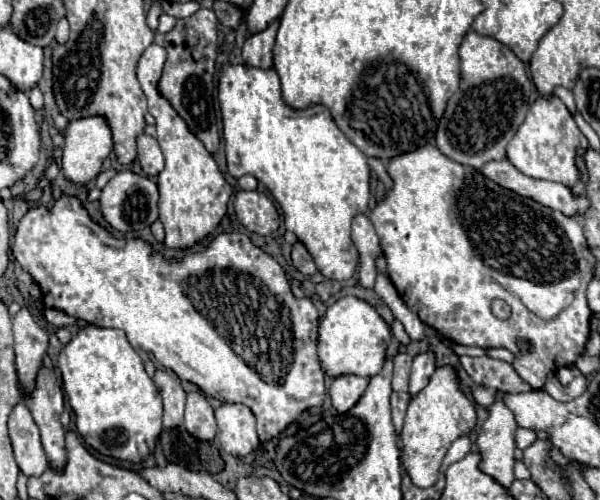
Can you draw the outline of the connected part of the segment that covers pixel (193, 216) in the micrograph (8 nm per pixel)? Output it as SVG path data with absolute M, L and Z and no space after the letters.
M151 44L137 64L137 80L149 100L149 112L157 122L157 140L165 154L165 168L157 176L159 220L165 226L165 244L169 248L189 248L219 226L221 218L227 214L231 186L221 176L217 162L207 152L203 142L199 142L199 138L187 130L187 122L183 122L171 102L159 94L157 84L163 72L165 56L167 54L163 46Z

